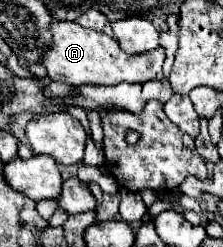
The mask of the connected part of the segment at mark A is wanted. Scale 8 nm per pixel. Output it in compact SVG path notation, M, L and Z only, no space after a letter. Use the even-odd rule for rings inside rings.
M54 21L52 33L54 33L54 41L50 45L50 51L44 55L42 63L46 65L48 75L54 81L62 81L78 87L78 85L118 85L122 81L144 83L152 79L156 81L164 79L162 75L162 63L166 59L164 47L156 47L154 51L140 55L128 55L126 51L122 51L122 47L114 37L66 21Z

